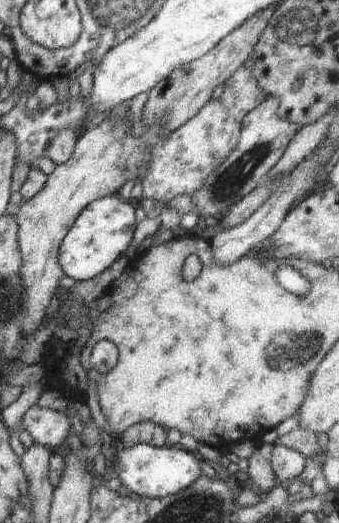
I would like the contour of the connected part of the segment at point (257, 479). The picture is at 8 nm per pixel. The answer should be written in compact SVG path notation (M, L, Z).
M262 443L254 446L252 455L248 458L248 475L254 481L252 488L266 496L279 482L270 464L273 445Z

